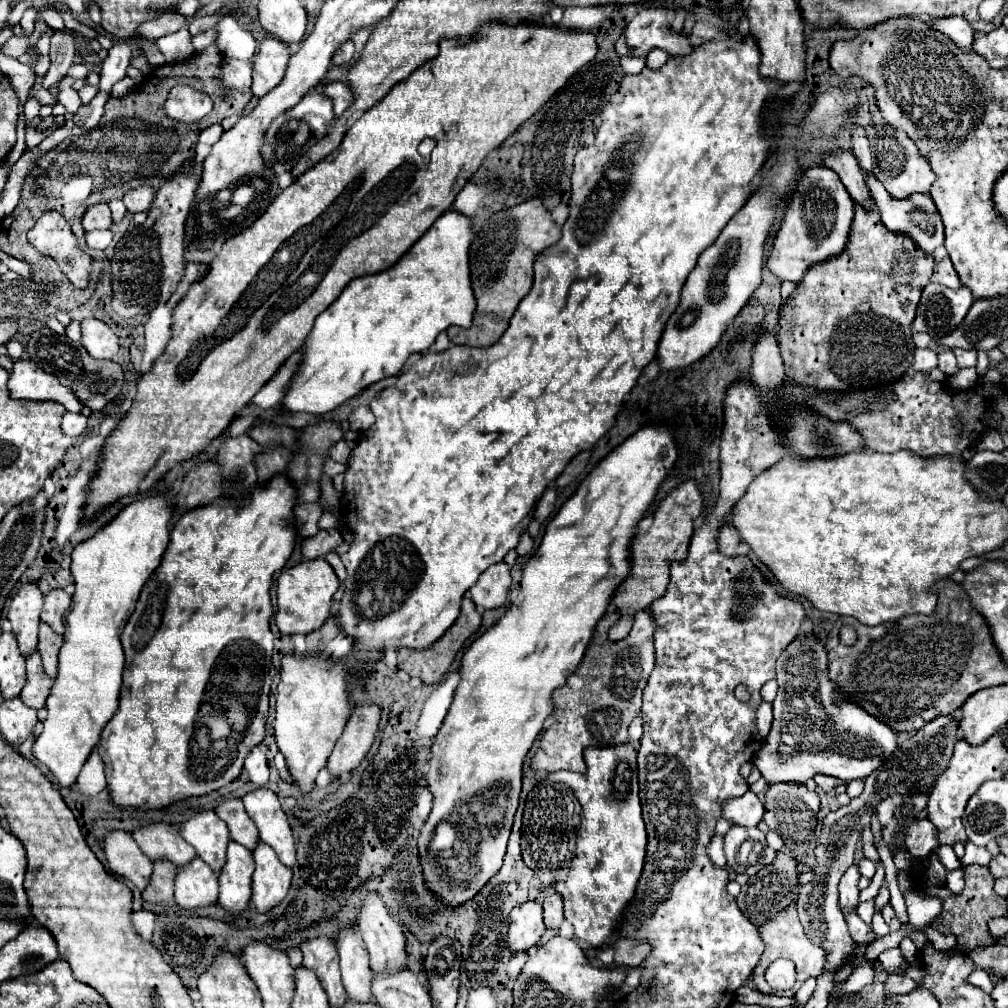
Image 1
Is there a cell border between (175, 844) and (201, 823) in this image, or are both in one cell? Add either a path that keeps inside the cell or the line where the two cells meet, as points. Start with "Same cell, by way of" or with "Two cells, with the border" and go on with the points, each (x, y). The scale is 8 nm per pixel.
Two cells, with the border (178, 828), (180, 834), (182, 835), (182, 838), (184, 838), (184, 840), (186, 840), (188, 844), (191, 844), (196, 849), (197, 857)

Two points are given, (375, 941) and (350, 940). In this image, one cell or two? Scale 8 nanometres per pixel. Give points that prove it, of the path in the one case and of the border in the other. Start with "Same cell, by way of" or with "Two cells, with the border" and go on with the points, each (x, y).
Two cells, with the border (356, 927), (360, 931), (361, 937), (364, 939), (364, 942), (366, 943), (366, 948), (369, 952), (369, 965), (370, 968), (373, 970), (374, 974)

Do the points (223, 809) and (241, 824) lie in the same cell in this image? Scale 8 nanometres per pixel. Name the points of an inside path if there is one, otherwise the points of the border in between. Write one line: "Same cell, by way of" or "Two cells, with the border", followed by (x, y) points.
Same cell, by way of (230, 818)

